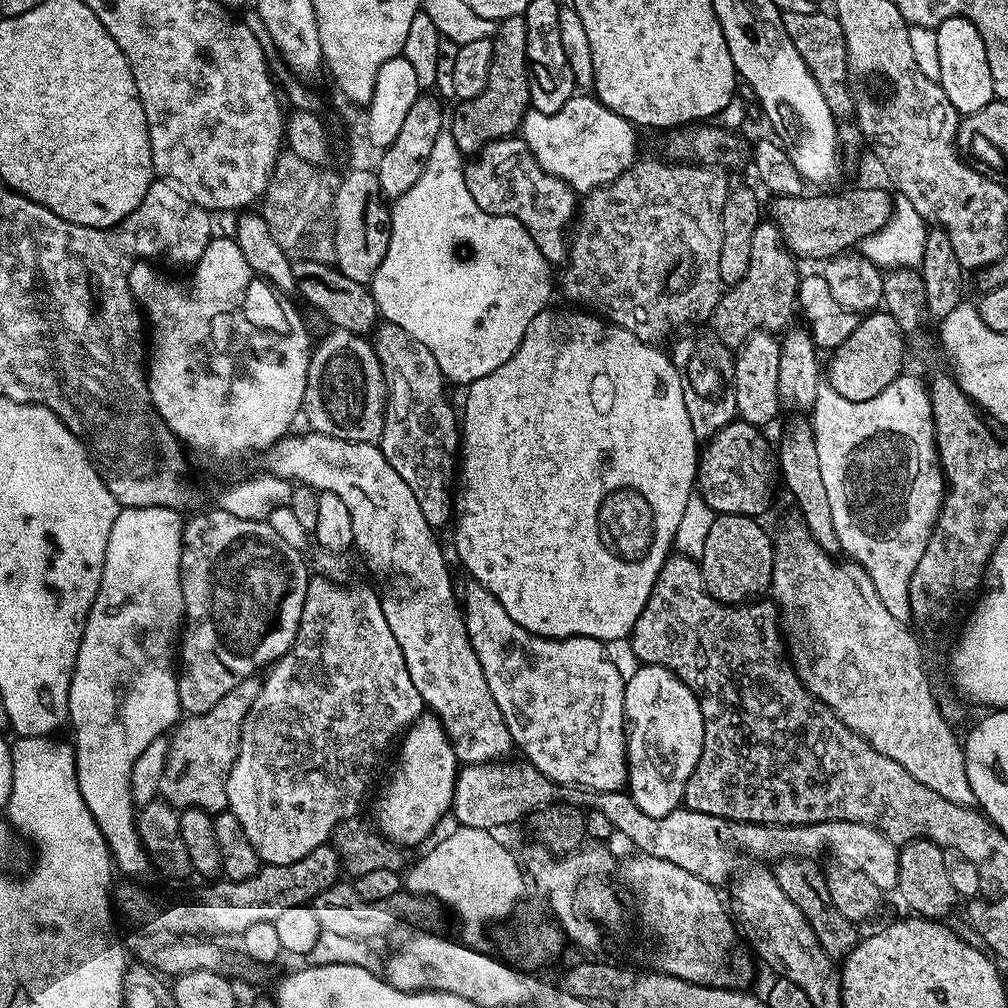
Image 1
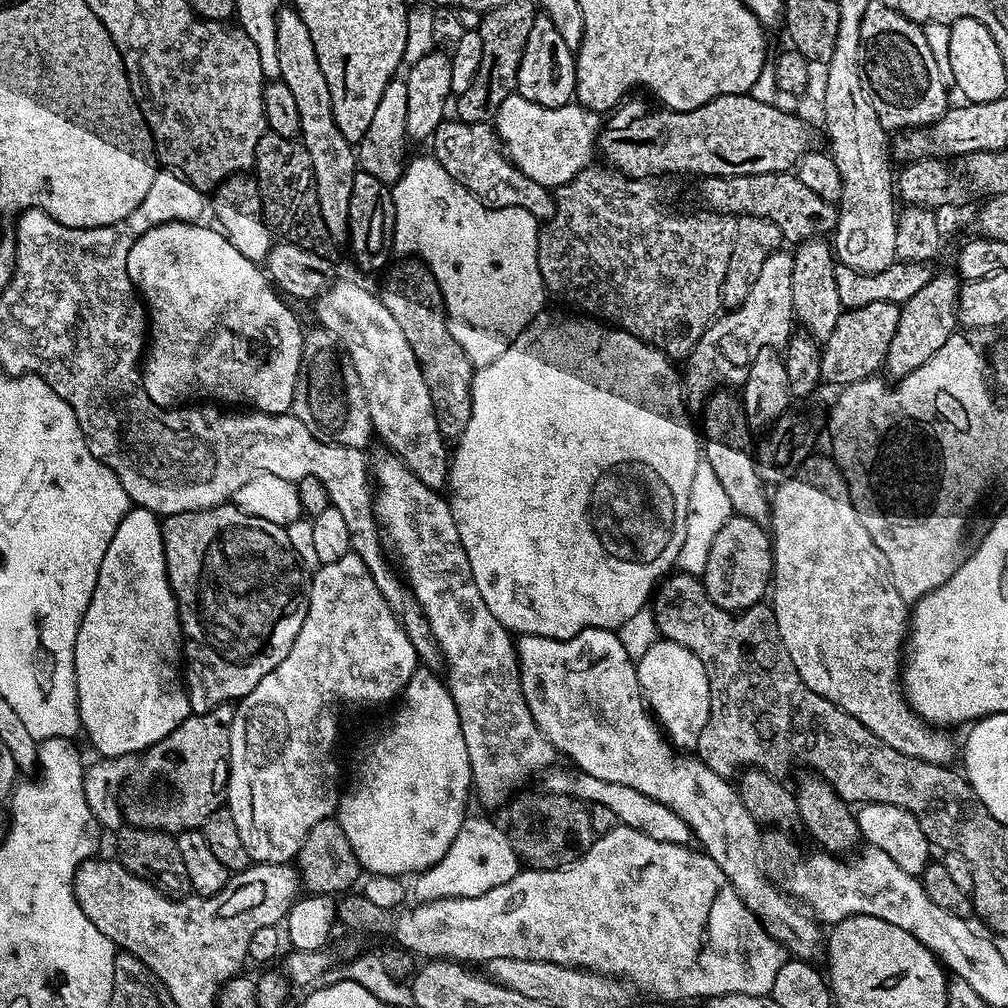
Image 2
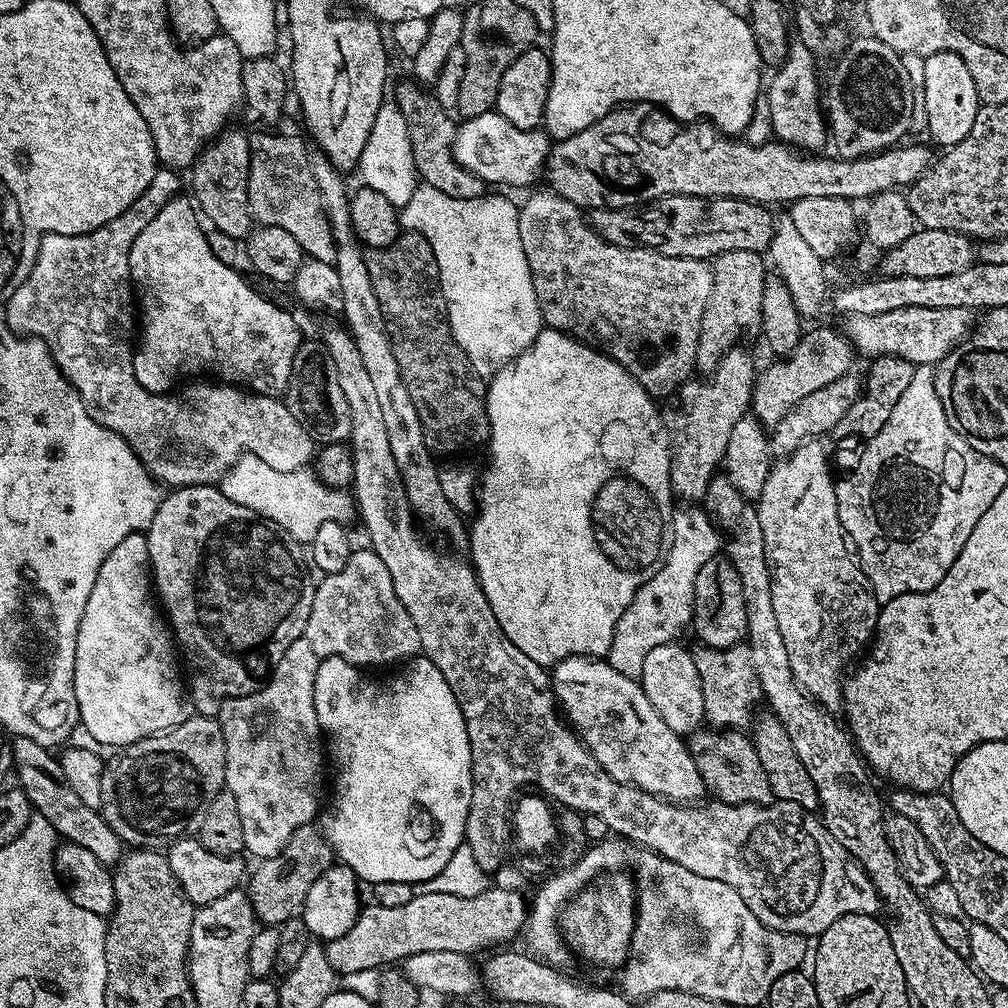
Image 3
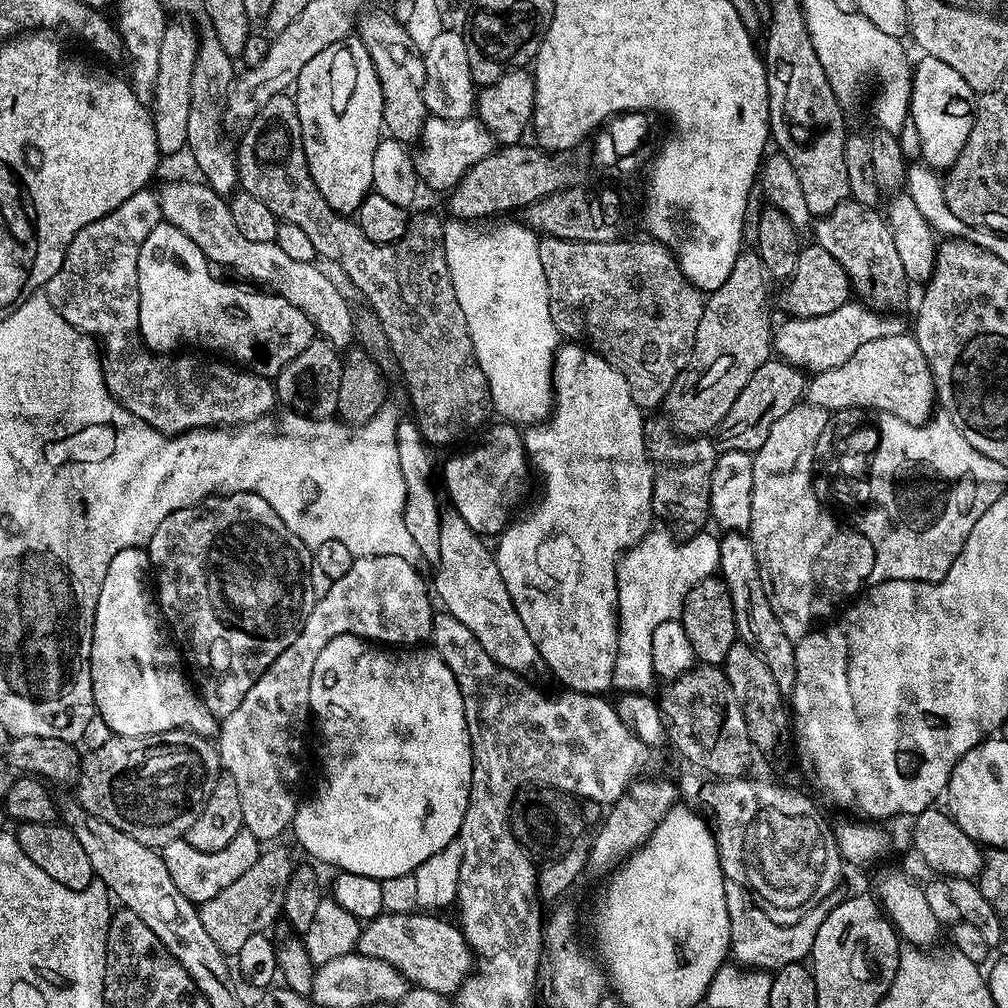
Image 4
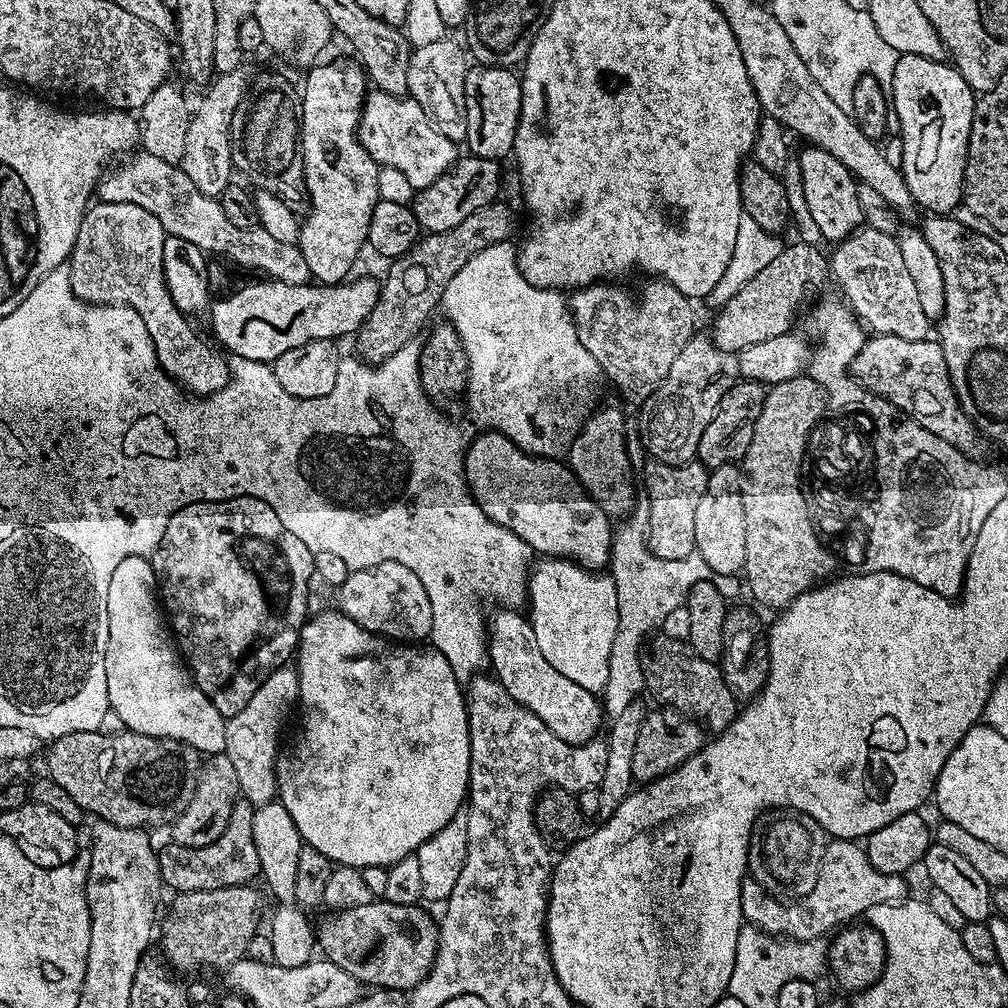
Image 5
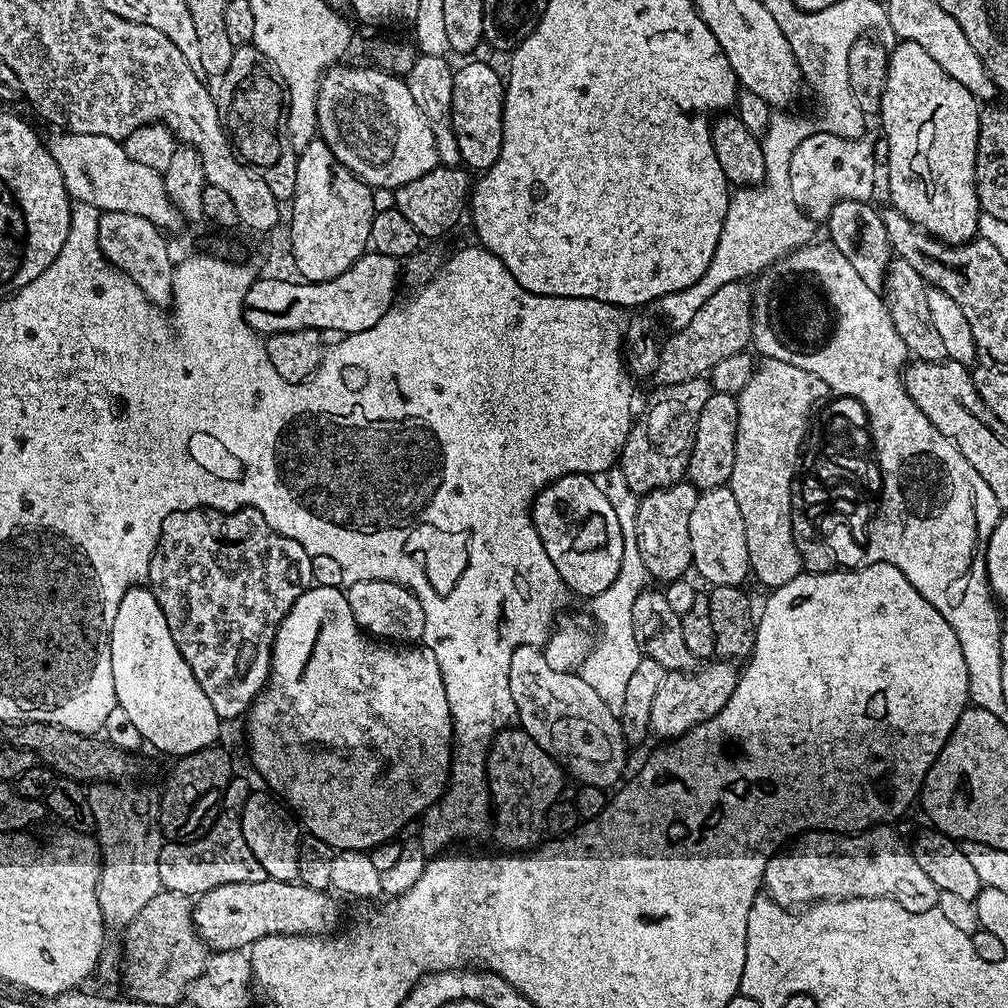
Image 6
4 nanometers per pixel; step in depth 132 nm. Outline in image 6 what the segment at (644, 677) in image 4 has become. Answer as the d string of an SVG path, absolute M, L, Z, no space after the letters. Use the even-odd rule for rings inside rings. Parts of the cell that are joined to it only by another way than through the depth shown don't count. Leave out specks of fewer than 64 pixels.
M628 542L624 545L618 578L614 578L614 582L606 586L606 590L595 593L590 600L592 616L600 627L600 636L598 632L588 657L580 663L578 674L598 693L598 698L602 698L602 702L606 702L606 706L610 706L610 710L617 714L622 710L626 686L641 658L638 642L634 642L634 598L646 591L649 584L650 577L642 562L642 554L638 554L638 546L634 542Z

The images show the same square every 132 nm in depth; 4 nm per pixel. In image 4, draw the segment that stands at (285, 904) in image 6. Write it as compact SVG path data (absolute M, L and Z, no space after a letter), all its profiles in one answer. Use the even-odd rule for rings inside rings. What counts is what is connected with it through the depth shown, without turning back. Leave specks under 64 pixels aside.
M424 910L376 916L361 927L355 951L370 958L384 959L399 969L415 987L455 994L474 971L474 953L459 927L440 916Z

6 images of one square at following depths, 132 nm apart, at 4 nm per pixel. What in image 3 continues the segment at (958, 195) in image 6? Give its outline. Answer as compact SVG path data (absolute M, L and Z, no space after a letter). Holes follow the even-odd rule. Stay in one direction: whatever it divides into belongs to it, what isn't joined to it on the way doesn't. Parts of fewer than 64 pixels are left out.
M935 52L924 60L926 118L931 123L927 135L943 146L962 142L962 138L970 134L970 126L974 126L974 118L982 106L974 78L970 78L964 57L953 52Z

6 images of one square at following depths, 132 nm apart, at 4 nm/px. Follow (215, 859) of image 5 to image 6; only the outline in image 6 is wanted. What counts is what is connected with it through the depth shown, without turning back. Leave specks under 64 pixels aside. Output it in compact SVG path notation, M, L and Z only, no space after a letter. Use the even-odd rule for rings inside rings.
M240 774L233 775L224 791L224 799L220 801L220 812L208 831L187 842L165 843L158 854L158 878L163 891L199 898L204 892L214 890L214 886L222 886L226 882L262 882L269 879L243 837L243 804L249 793L250 786Z

